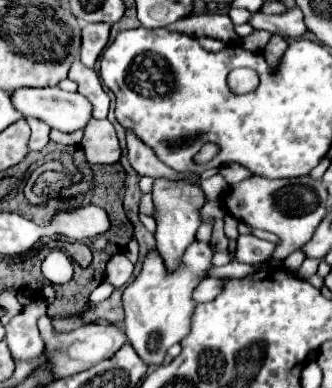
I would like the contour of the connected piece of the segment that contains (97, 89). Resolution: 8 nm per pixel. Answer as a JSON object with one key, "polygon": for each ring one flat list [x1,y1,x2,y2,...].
{"polygon":[[76,58,74,64,72,64,72,68,70,68,70,72,68,72,68,78,74,80,74,82,78,82,78,92,92,104,94,118,106,118,108,116,110,98,102,90,98,74,94,70,86,68,84,64,80,64,80,58]]}

